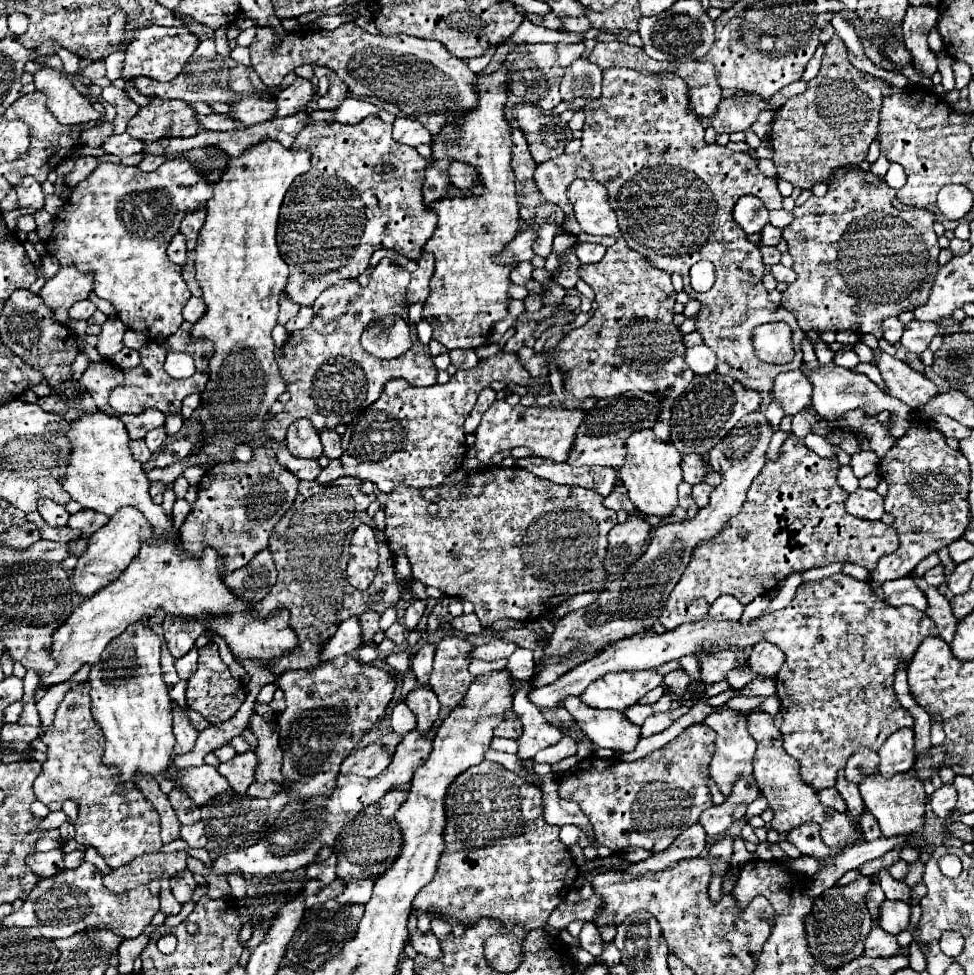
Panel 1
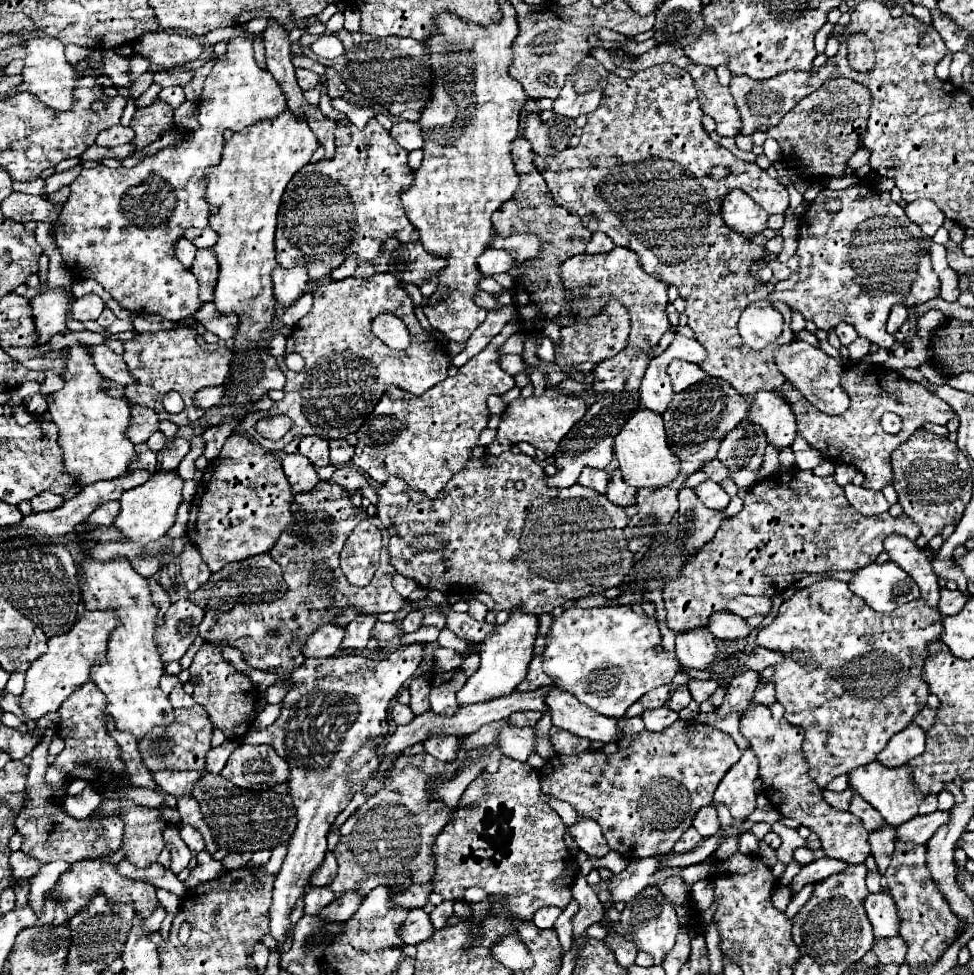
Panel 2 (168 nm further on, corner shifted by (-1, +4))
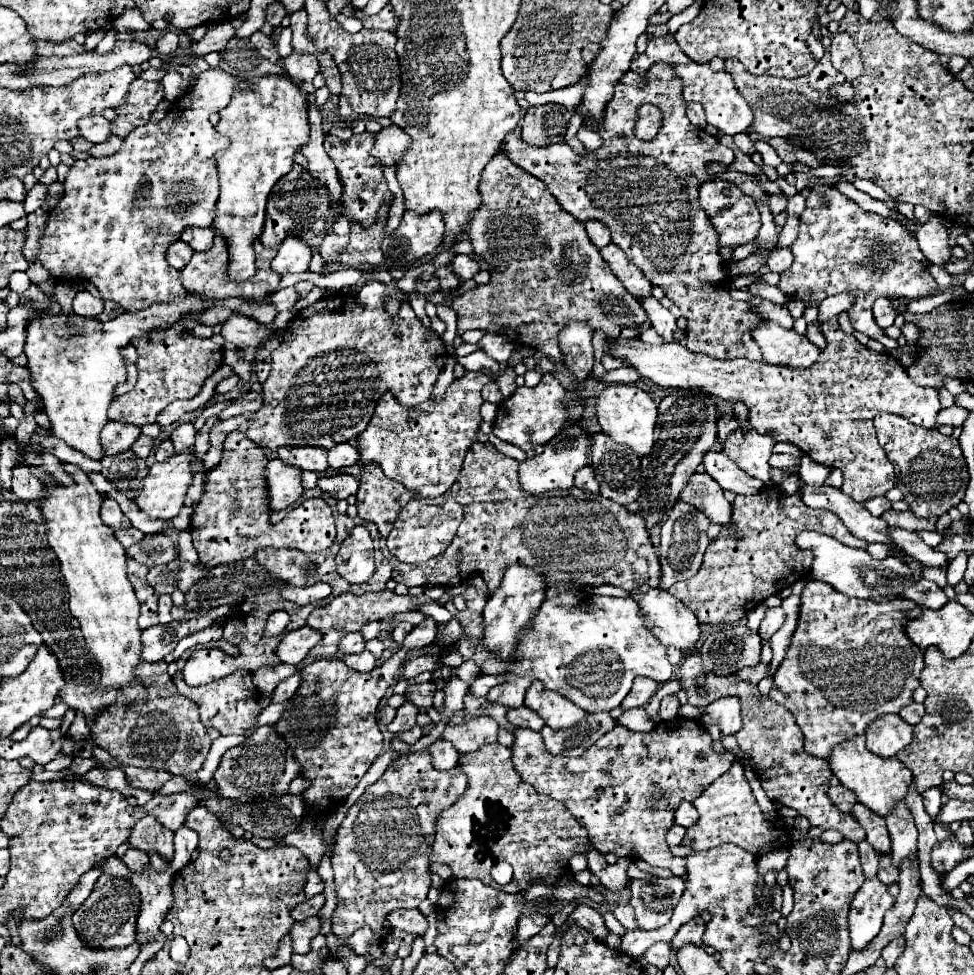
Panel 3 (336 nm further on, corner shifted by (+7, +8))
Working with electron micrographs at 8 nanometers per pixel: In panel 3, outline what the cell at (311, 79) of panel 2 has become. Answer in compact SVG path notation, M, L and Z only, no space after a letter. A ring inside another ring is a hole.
M293 51L287 59L283 59L283 65L289 77L295 79L295 83L313 81L313 77L319 73L319 61L309 53Z

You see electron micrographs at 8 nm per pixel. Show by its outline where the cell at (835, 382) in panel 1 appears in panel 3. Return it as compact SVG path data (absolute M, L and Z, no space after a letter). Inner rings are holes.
M765 323L765 327L753 329L753 339L761 347L763 361L771 365L807 369L819 357L817 345L797 331L783 329L777 323Z

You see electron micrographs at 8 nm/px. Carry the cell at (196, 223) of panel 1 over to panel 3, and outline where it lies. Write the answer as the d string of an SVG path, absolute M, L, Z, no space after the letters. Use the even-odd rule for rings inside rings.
M187 227L181 235L185 243L189 243L195 251L207 251L213 245L213 231L211 229L197 229L197 227Z

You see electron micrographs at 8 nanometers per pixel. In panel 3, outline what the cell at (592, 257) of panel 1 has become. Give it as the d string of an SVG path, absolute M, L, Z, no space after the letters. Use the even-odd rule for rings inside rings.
M585 223L585 229L587 229L587 235L589 235L591 243L597 245L599 249L611 243L611 239L609 239L609 229L607 229L603 223Z

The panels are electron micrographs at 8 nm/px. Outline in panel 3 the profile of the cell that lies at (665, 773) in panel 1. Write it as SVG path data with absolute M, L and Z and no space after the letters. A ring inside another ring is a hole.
M677 717L673 721L661 721L649 733L637 733L629 731L623 725L615 725L615 729L597 739L577 759L545 751L541 735L529 729L517 729L513 745L513 763L517 765L521 779L533 785L539 793L561 801L569 809L569 813L577 819L577 823L587 829L589 839L597 843L599 851L613 853L617 857L643 859L653 867L667 867L677 877L685 877L685 859L675 857L669 845L665 843L665 835L669 827L673 827L675 823L675 809L683 801L697 799L717 777L729 771L733 761L735 761L733 751L721 751L721 753L713 751L713 737L707 733L701 721L685 717Z

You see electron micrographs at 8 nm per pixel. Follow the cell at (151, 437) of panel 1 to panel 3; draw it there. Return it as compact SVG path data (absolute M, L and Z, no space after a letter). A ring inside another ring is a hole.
M139 435L139 439L133 443L133 451L135 451L135 455L137 457L149 457L149 453L151 453L151 449L153 449L153 445L155 445L155 439L151 439L151 437L147 437L147 435Z

